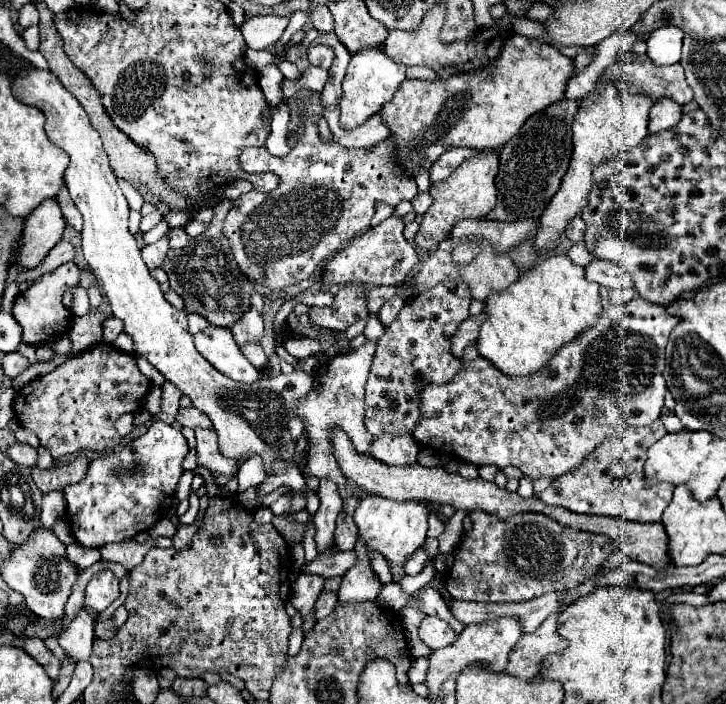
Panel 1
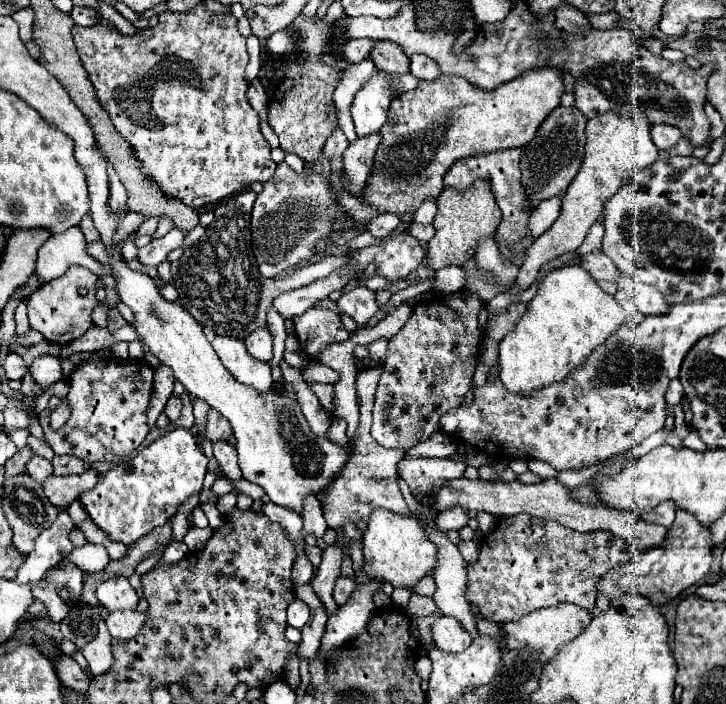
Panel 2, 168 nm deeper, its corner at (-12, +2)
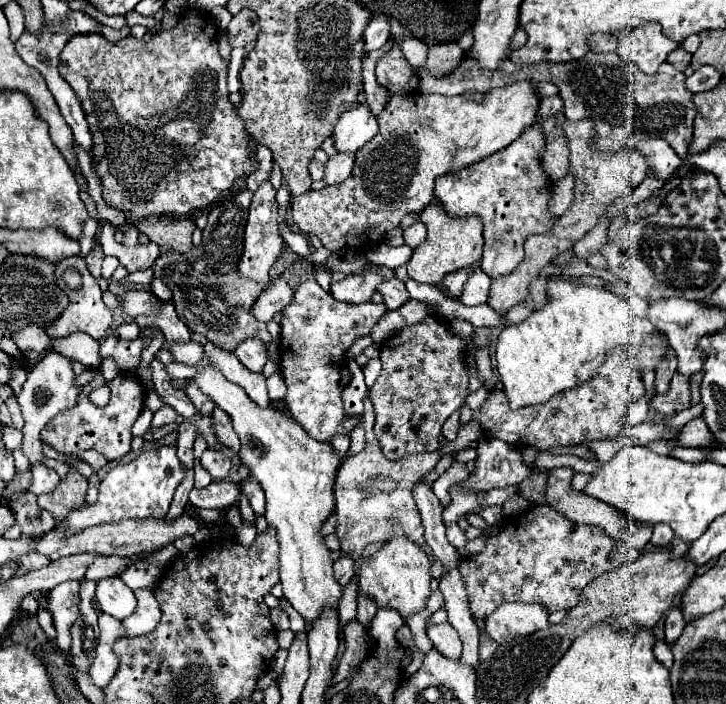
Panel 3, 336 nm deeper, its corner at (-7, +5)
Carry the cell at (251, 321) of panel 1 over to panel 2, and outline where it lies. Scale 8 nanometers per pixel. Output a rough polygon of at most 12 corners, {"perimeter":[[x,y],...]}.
{"perimeter":[[268,328],[252,332],[246,350],[260,362],[272,360],[272,334]]}

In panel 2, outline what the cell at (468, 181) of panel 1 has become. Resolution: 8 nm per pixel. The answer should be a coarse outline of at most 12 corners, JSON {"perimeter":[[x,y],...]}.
{"perimeter":[[488,184],[436,198],[430,270],[462,266],[502,212]]}

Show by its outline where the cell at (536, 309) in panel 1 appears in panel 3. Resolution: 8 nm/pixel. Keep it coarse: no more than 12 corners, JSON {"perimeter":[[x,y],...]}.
{"perimeter":[[547,281],[507,325],[497,373],[511,409],[595,375],[631,339],[603,287]]}

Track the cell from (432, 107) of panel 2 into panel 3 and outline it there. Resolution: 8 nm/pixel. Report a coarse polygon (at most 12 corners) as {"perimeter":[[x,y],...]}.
{"perimeter":[[533,81],[393,95],[339,185],[291,197],[331,251],[365,253],[437,175],[537,121]]}

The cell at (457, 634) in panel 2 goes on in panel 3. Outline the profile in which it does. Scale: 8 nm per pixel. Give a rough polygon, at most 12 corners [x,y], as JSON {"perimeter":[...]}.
{"perimeter":[[449,623],[427,629],[433,647],[449,659],[461,657],[461,641]]}

